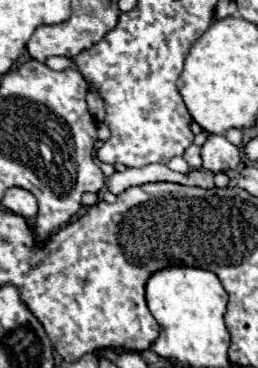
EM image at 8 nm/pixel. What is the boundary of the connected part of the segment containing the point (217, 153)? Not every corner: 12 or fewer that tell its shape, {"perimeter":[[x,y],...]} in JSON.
{"perimeter":[[211,134],[201,146],[203,168],[237,168],[241,152],[225,136]]}

